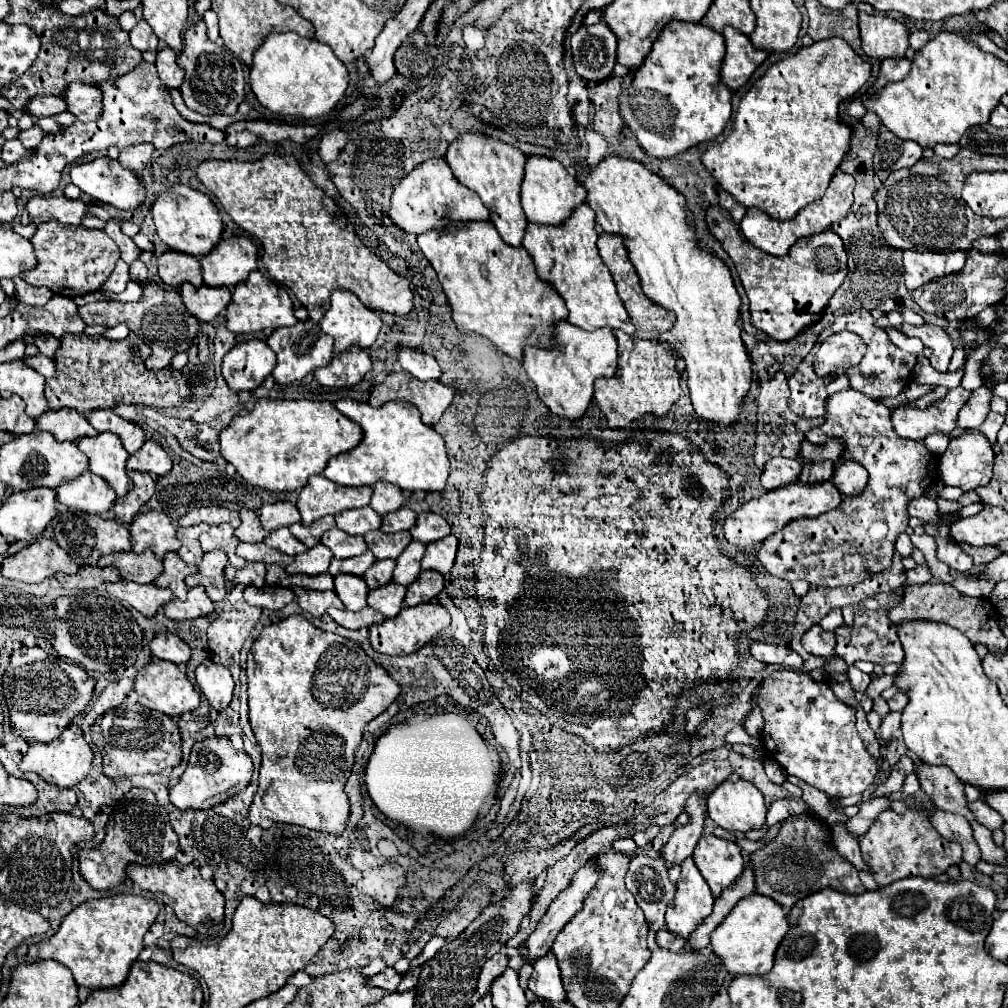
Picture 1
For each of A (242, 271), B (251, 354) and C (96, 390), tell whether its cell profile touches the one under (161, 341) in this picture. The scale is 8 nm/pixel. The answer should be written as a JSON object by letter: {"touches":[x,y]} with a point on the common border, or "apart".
{"A":"apart","B":"apart","C":{"touches":[149,354]}}

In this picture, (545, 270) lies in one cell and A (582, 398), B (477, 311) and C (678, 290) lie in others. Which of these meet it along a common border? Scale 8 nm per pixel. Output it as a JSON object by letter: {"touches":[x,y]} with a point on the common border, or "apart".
{"A":{"touches":[588,330]},"B":{"touches":[544,280]},"C":{"touches":[592,210]}}

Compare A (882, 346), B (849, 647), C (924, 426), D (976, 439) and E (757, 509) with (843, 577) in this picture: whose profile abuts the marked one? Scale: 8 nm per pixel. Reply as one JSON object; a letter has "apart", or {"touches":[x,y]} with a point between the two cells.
{"A":{"touches":[863,393]},"B":"apart","C":{"touches":[898,433]},"D":{"touches":[937,468]},"E":{"touches":[799,518]}}

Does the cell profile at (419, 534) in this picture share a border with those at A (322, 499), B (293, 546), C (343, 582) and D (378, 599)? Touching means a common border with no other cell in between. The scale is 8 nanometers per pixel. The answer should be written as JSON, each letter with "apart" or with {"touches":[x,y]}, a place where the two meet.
{"A":"apart","B":"apart","C":"apart","D":"apart"}

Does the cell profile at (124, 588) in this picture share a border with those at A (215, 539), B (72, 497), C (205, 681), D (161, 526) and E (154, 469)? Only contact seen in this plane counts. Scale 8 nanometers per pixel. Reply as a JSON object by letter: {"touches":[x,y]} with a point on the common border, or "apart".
{"A":"apart","B":"apart","C":"apart","D":"apart","E":"apart"}

